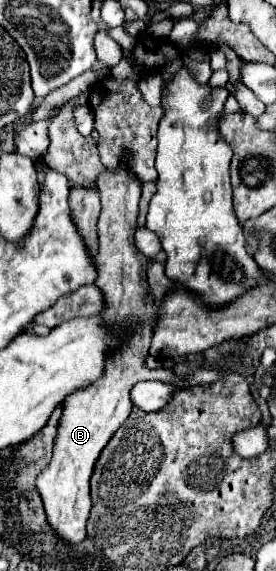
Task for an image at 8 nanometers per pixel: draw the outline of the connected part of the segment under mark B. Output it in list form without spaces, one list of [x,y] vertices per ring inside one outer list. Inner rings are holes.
[[[110,169],[104,171],[104,177],[100,177],[98,189],[102,209],[98,217],[99,251],[96,257],[98,277],[94,285],[104,295],[104,309],[100,317],[112,329],[126,331],[126,327],[132,327],[132,333],[126,333],[126,341],[108,355],[102,377],[98,377],[88,387],[78,389],[64,399],[64,413],[60,417],[52,461],[36,479],[46,521],[54,529],[58,539],[64,541],[68,547],[78,545],[86,539],[86,521],[92,509],[90,475],[100,451],[106,447],[116,429],[128,419],[134,407],[130,399],[132,387],[140,381],[150,379],[194,387],[209,384],[220,379],[225,371],[234,370],[234,367],[230,366],[198,369],[194,373],[188,373],[188,377],[180,379],[172,371],[150,371],[146,367],[146,353],[150,347],[152,327],[156,321],[156,309],[152,305],[152,293],[146,279],[150,261],[142,257],[142,253],[138,253],[134,245],[140,187],[142,185],[136,181],[136,177],[132,177],[126,169]]]

